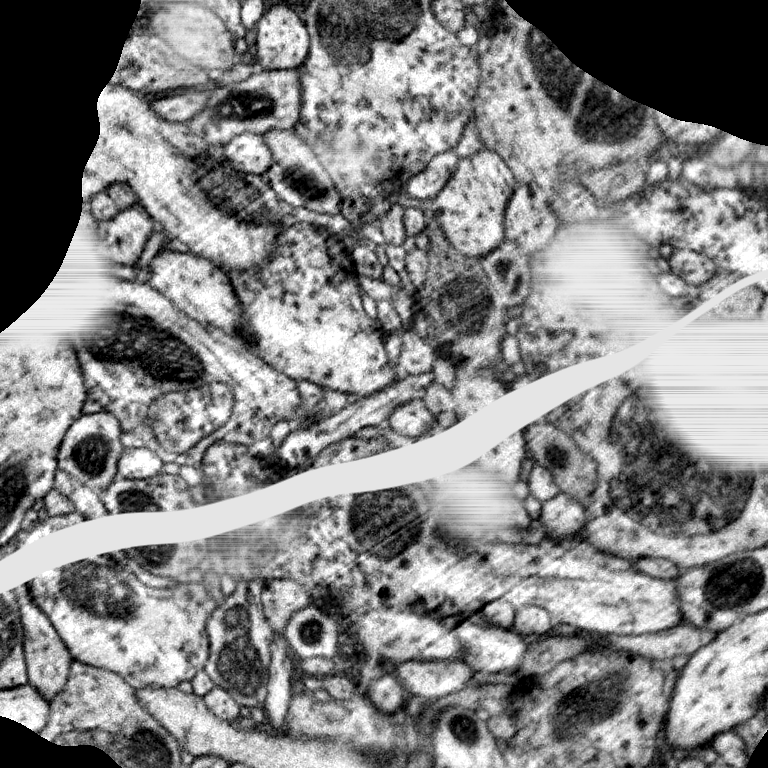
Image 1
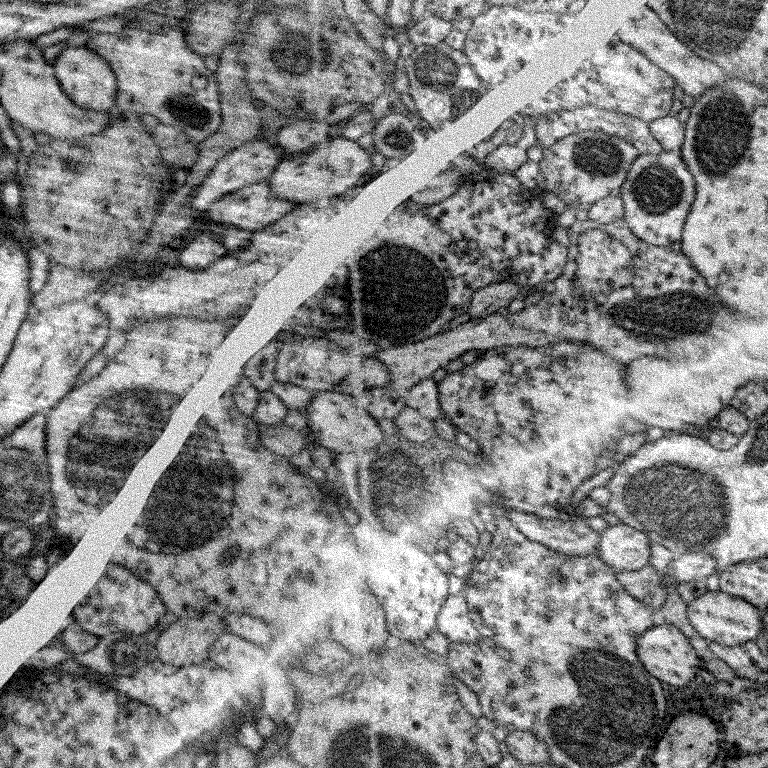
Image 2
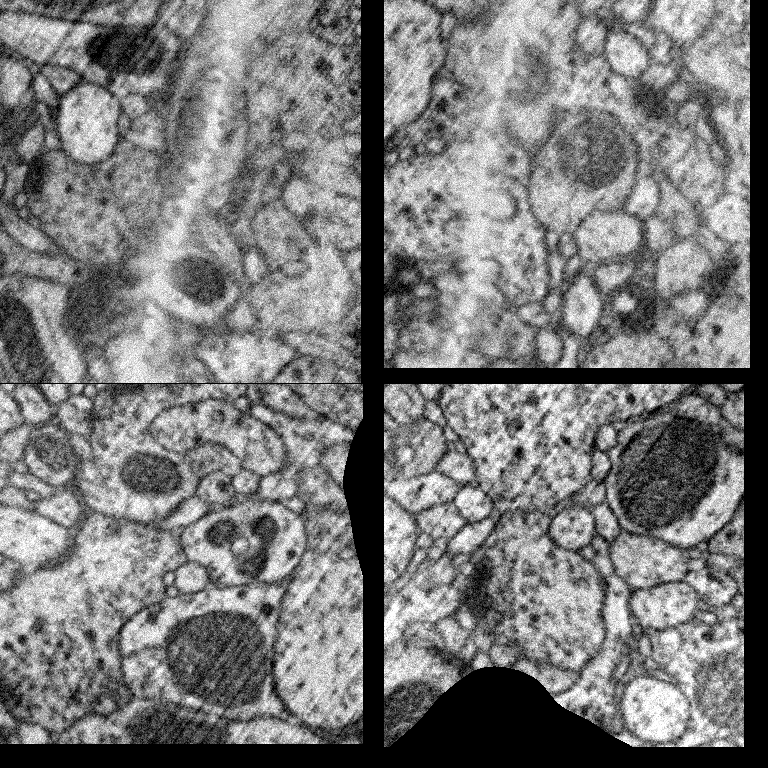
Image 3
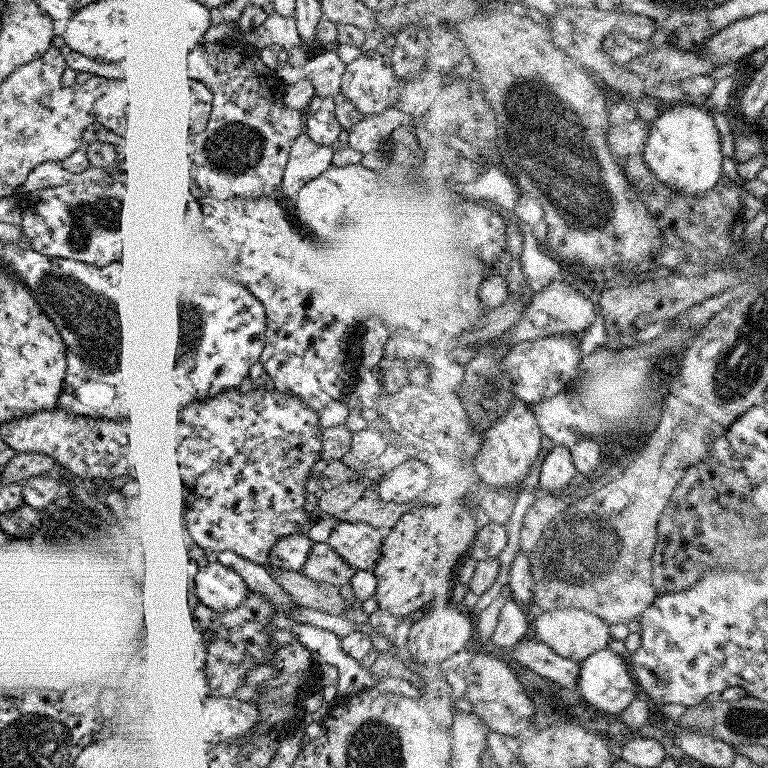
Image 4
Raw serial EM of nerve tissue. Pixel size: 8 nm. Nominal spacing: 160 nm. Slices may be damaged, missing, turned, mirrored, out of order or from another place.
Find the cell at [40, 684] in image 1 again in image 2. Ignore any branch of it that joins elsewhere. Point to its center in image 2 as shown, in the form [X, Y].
[637, 25]

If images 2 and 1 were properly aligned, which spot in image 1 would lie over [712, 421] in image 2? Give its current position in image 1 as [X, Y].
[130, 228]

